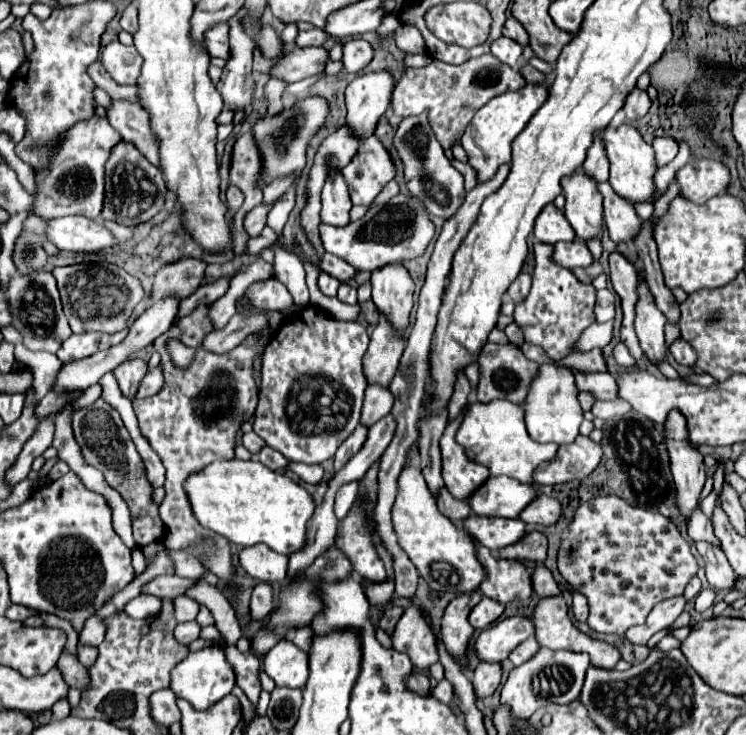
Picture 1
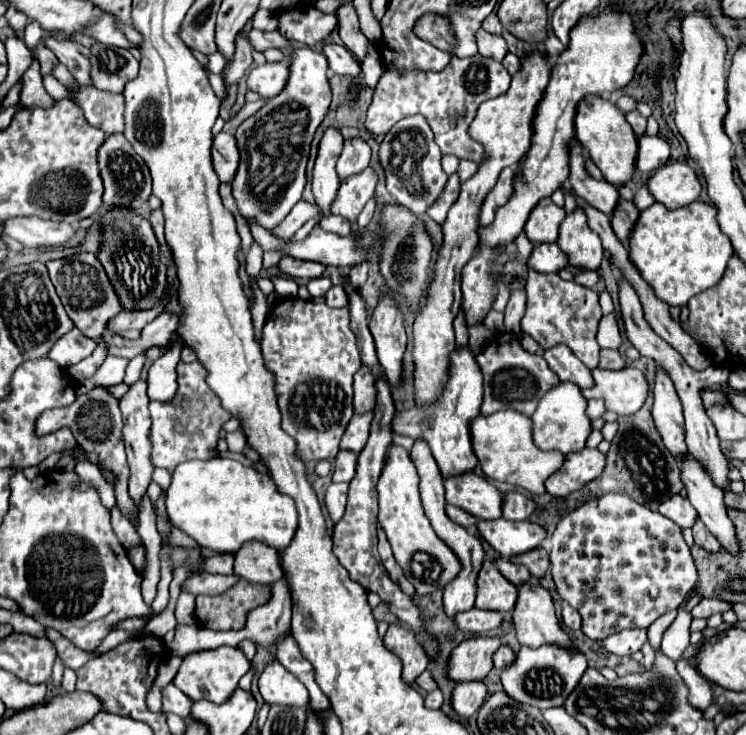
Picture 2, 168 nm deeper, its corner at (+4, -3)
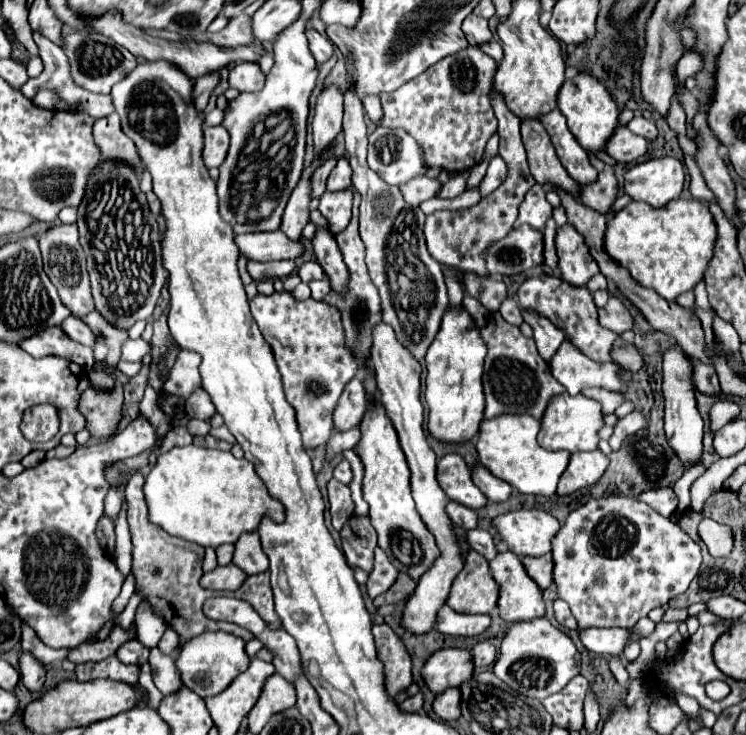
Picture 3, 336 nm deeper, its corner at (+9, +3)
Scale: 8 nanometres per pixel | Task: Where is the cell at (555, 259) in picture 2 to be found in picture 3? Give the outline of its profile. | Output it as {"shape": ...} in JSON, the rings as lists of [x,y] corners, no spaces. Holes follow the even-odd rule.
{"shape":[[[531,226],[511,230],[505,238],[491,246],[487,254],[487,270],[493,276],[513,276],[537,268],[545,262],[543,234]]]}

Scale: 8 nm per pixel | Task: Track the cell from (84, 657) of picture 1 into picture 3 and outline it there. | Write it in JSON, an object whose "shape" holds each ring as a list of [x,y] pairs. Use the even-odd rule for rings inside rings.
{"shape":[[[129,602],[129,604],[125,606],[125,610],[123,610],[123,612],[117,616],[115,626],[121,626],[123,630],[129,630],[129,628],[133,626],[133,622],[135,622],[135,610],[137,610],[137,606],[139,606],[139,604]]]}

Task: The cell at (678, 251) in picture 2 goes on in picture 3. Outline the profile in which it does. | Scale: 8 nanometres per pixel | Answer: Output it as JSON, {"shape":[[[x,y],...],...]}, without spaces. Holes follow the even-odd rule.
{"shape":[[[677,198],[661,208],[629,202],[607,224],[605,232],[607,254],[625,266],[641,286],[655,290],[667,300],[675,300],[703,280],[715,242],[717,226],[713,226],[713,214],[709,214],[705,202],[695,198]]]}

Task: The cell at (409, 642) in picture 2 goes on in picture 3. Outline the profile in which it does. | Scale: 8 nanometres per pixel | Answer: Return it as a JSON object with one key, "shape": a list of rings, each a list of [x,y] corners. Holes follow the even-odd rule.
{"shape":[[[387,624],[373,626],[373,636],[375,636],[375,646],[379,652],[379,658],[385,664],[387,692],[391,696],[397,696],[403,690],[407,690],[413,682],[411,656],[407,652],[403,640],[393,632],[391,626],[387,626]]]}

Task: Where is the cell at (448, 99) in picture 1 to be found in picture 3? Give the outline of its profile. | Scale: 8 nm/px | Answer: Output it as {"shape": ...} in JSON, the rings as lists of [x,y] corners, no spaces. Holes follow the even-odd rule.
{"shape":[[[469,46],[453,56],[447,56],[427,68],[421,76],[409,80],[393,94],[379,94],[383,106],[383,118],[379,126],[383,128],[403,128],[407,130],[425,150],[425,164],[429,168],[441,168],[447,172],[465,172],[473,168],[485,150],[487,140],[497,132],[497,118],[489,106],[489,90],[497,72],[497,64],[477,46]]]}

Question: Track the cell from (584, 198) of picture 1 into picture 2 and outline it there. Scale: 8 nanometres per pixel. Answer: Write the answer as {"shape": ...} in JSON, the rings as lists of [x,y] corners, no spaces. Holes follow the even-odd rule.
{"shape":[[[576,208],[560,224],[560,236],[556,244],[568,256],[568,264],[580,270],[598,270],[602,262],[602,244],[596,232],[590,232],[586,216]]]}

